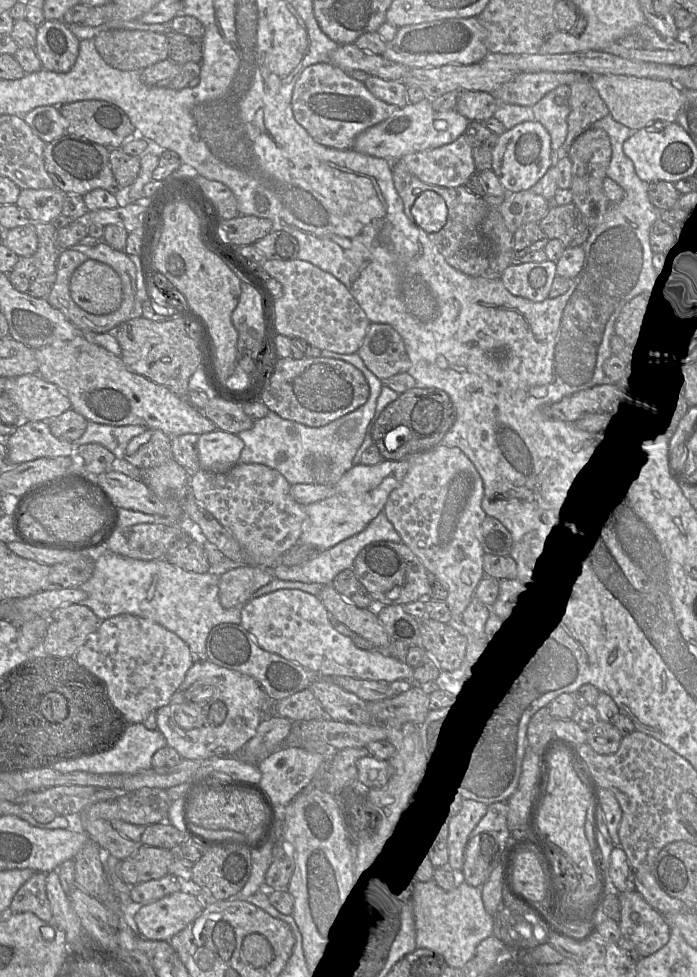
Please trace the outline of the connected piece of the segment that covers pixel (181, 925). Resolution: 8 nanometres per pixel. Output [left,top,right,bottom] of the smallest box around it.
[134,891,202,941]

